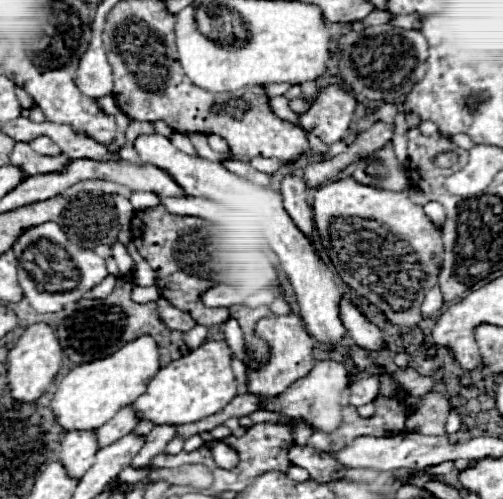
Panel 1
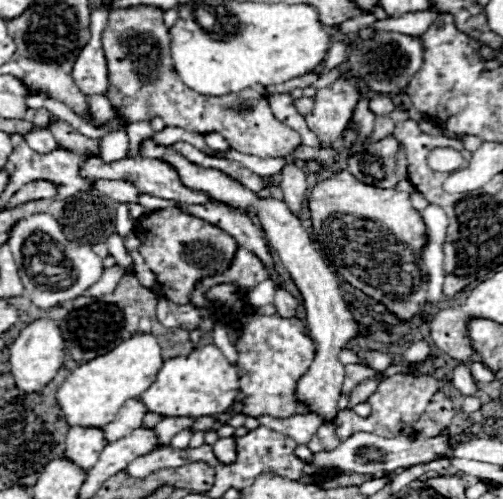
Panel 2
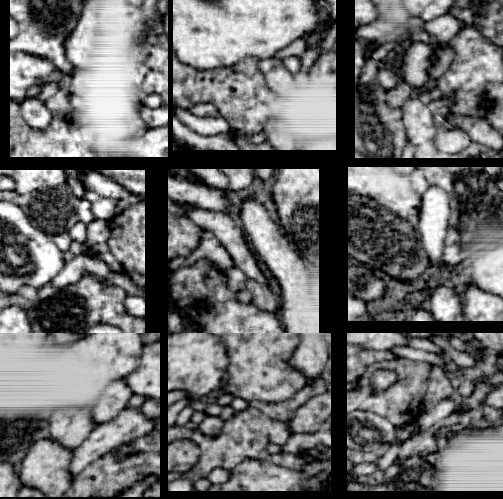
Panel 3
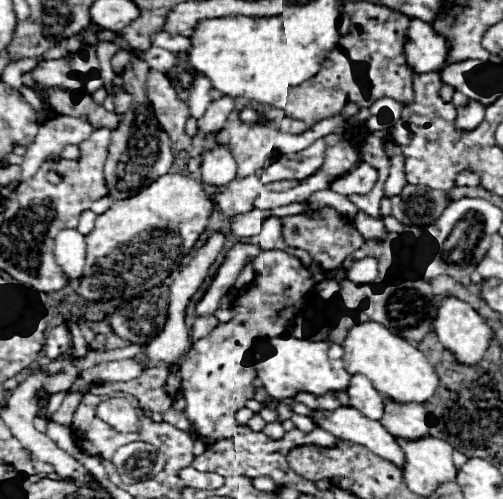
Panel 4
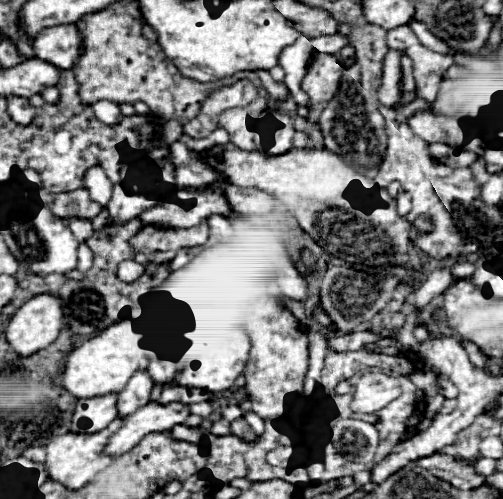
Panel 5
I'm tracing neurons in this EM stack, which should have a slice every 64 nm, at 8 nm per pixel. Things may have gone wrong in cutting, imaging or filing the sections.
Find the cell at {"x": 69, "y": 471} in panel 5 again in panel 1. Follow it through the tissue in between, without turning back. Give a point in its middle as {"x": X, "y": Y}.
{"x": 50, "y": 498}

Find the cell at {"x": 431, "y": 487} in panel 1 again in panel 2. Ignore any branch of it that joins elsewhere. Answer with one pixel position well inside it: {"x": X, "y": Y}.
{"x": 451, "y": 488}

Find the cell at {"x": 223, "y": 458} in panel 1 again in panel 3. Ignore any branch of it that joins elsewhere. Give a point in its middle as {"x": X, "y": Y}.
{"x": 211, "y": 426}

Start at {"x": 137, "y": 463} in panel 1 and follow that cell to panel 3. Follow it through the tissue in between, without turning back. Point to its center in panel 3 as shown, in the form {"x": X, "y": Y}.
{"x": 153, "y": 409}

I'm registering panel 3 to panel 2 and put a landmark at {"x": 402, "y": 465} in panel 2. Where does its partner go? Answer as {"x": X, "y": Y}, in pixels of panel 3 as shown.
{"x": 401, "y": 445}

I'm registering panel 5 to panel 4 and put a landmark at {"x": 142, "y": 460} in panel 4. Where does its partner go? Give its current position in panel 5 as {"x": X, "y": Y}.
{"x": 350, "y": 437}

